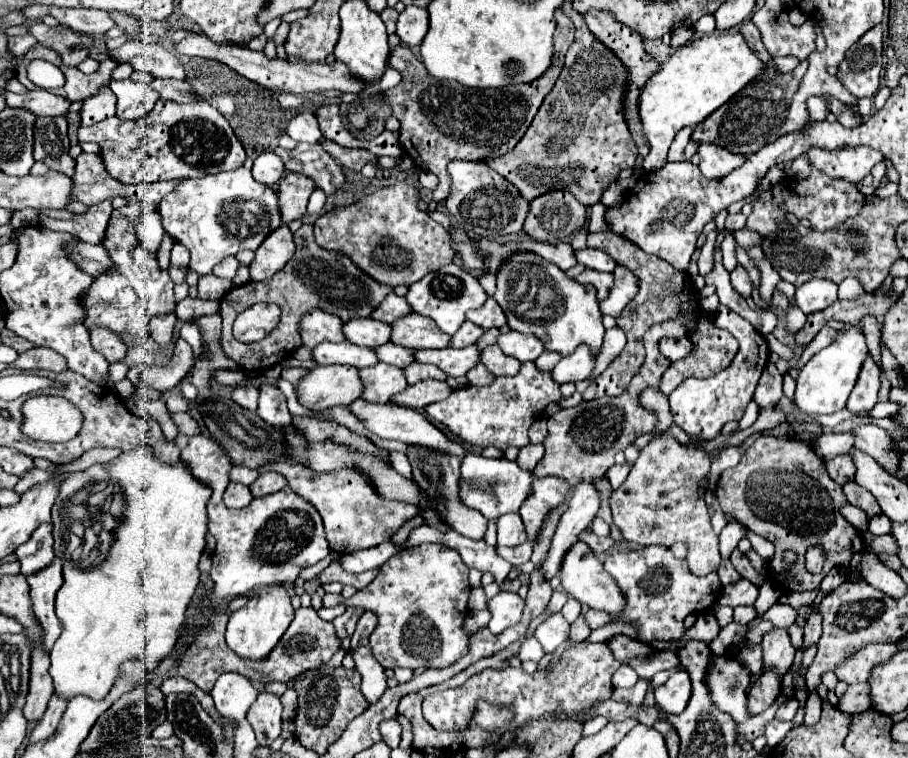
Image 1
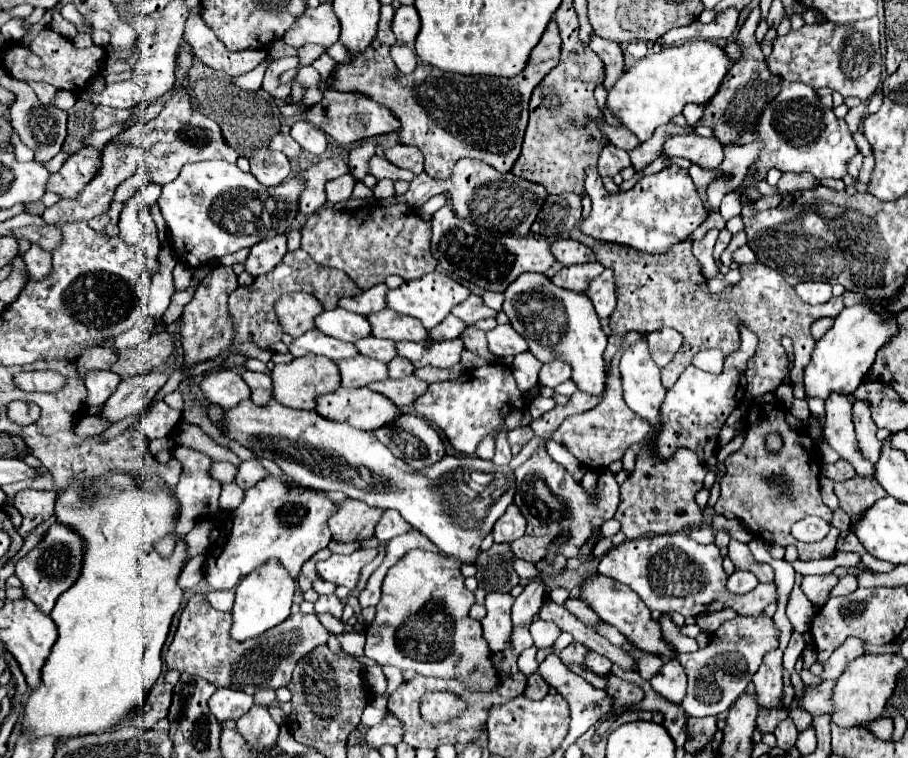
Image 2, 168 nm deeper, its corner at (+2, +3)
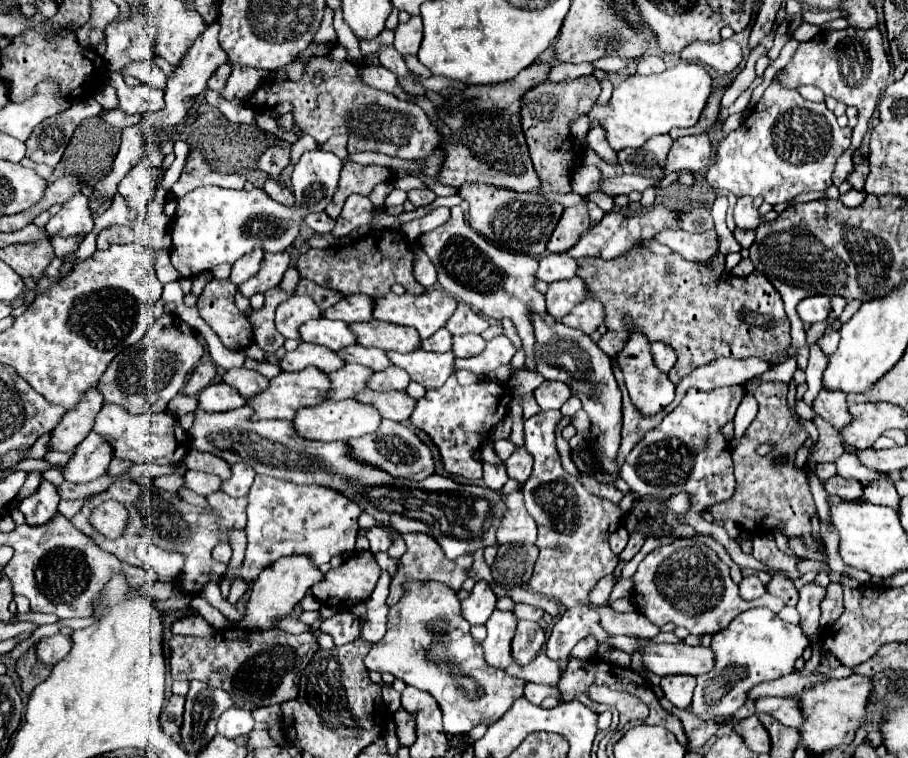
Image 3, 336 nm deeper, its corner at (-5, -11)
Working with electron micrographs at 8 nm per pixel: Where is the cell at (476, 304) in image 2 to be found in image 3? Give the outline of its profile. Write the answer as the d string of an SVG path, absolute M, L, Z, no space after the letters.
M459 302L455 312L451 314L451 320L447 320L445 328L451 334L481 334L489 326L487 318L475 314L467 304Z

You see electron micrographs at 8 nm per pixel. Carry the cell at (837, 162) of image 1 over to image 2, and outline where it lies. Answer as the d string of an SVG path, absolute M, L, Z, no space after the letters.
M782 82L780 94L762 112L756 132L744 134L736 144L748 144L756 138L764 140L766 146L748 170L748 176L744 180L748 186L760 182L770 168L778 168L780 172L810 172L820 180L842 180L848 172L850 160L858 154L846 122L836 118L832 108L826 108L820 102L816 90L802 82Z

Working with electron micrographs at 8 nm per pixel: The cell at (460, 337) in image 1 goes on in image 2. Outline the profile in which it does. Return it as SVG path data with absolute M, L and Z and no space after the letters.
M448 316L444 322L440 322L440 326L428 330L432 340L452 340L452 338L460 338L460 332L466 330L466 324L460 322L460 318L456 316Z

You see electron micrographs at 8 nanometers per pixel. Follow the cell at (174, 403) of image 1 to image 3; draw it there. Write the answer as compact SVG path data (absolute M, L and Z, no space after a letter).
M115 404L103 406L101 412L97 414L93 432L97 432L109 442L115 458L129 460L129 462L151 462L159 466L173 464L173 462L183 460L189 448L187 434L181 430L177 418L171 416L169 412L147 412L141 416L133 416L125 408L119 408Z

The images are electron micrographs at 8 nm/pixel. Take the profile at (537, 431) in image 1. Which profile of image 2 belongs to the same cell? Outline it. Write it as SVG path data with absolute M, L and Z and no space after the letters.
M522 426L522 428L516 428L508 434L508 442L510 444L520 444L524 446L528 440L532 440L532 428L530 426Z

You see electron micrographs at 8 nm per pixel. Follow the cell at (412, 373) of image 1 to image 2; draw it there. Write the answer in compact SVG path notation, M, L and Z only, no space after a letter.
M394 358L390 364L388 364L388 374L390 374L390 378L404 378L404 376L410 376L410 374L414 374L414 366L412 366L412 362L408 362L406 358Z

